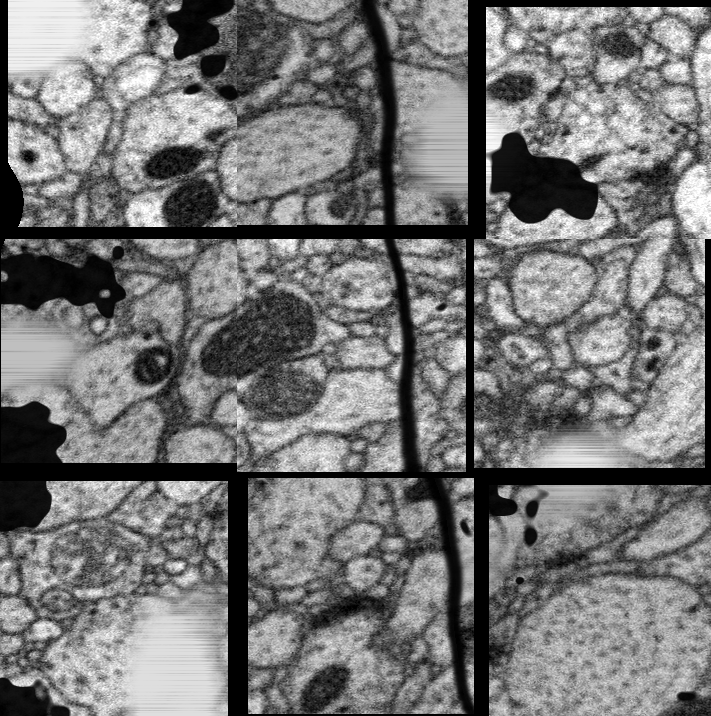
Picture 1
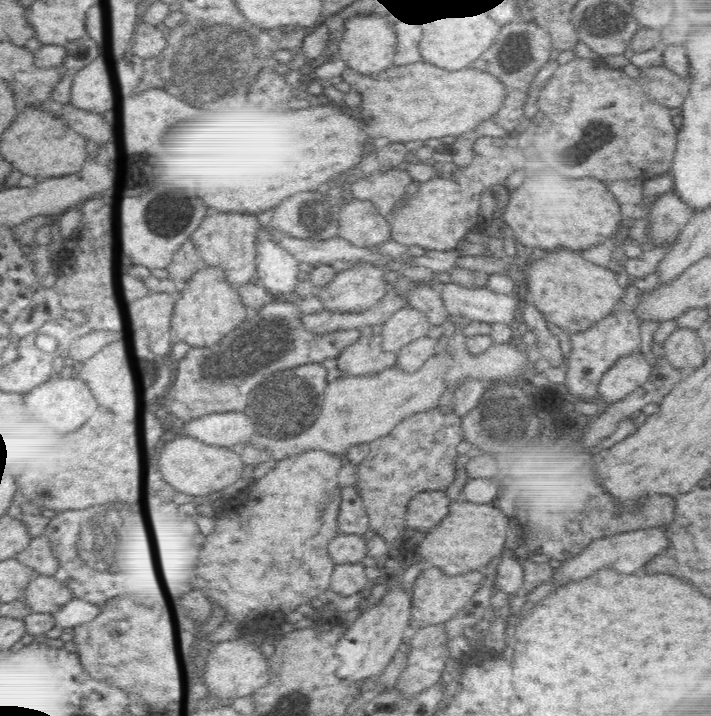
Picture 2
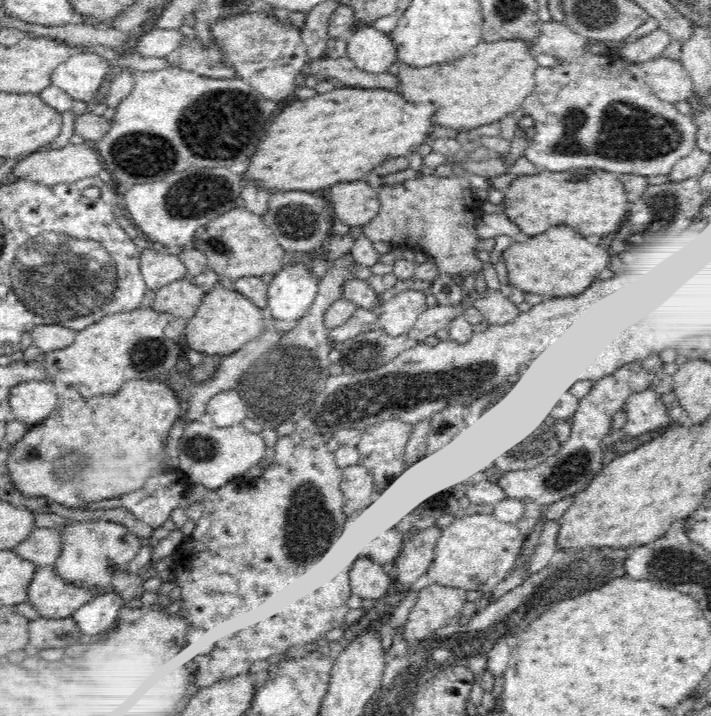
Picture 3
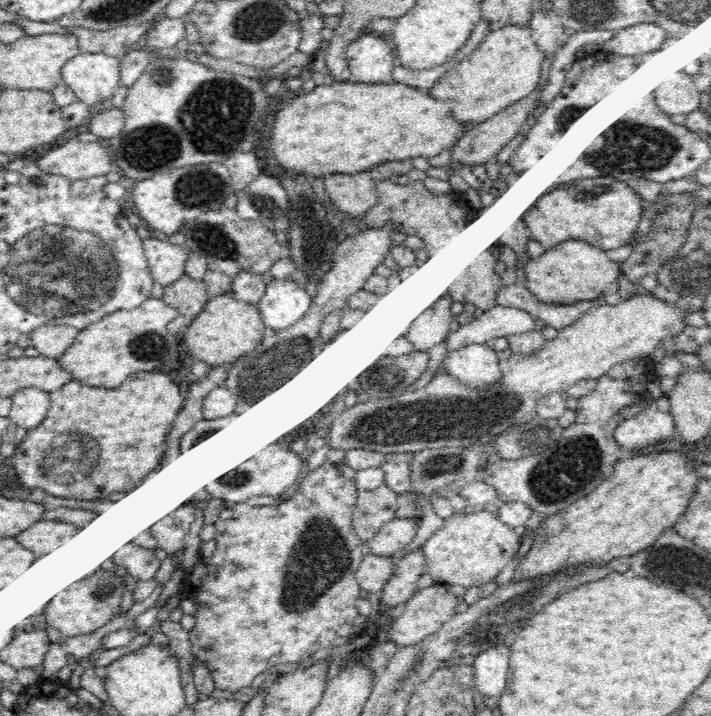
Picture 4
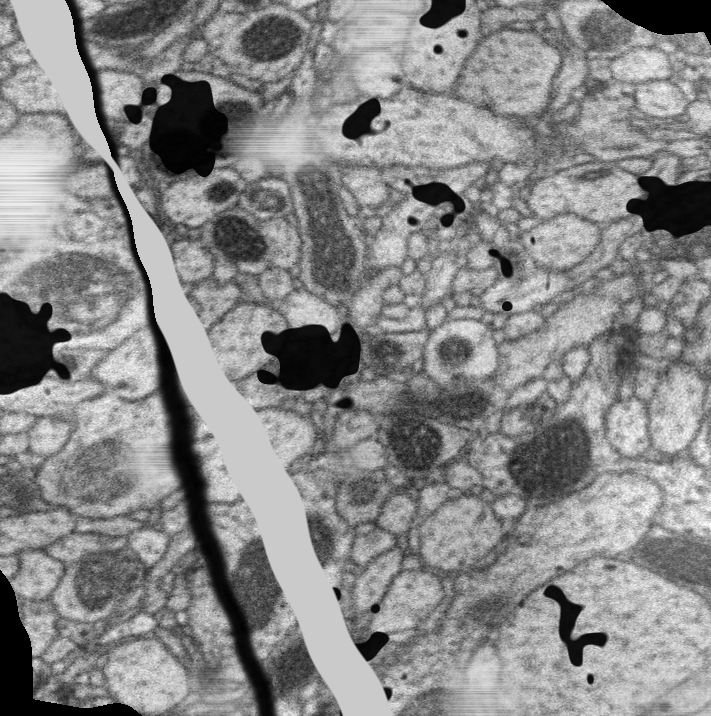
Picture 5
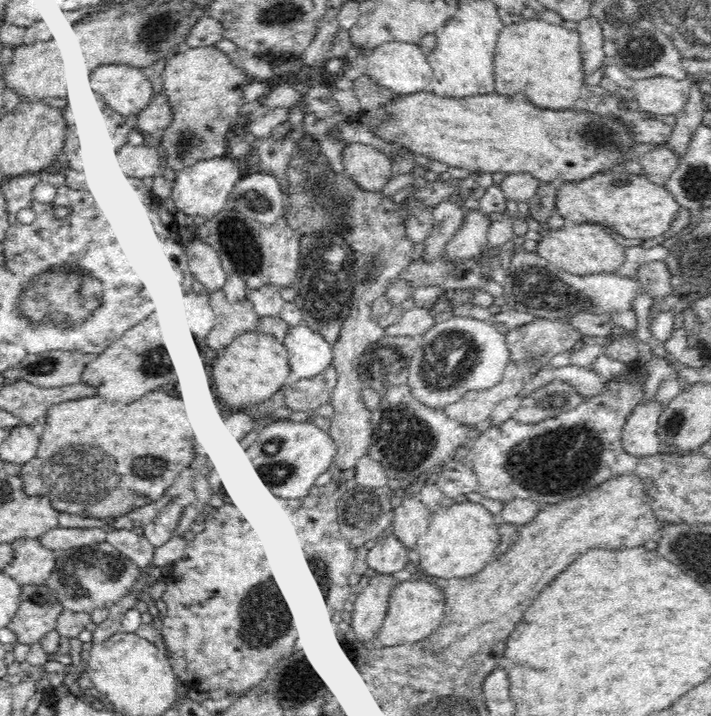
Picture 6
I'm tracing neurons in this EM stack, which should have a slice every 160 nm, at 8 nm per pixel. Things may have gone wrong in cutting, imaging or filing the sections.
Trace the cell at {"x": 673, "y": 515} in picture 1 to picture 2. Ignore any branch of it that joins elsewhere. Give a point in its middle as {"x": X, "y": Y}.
{"x": 626, "y": 554}

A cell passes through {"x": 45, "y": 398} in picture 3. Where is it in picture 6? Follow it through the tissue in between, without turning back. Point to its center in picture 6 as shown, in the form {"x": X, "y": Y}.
{"x": 21, "y": 447}

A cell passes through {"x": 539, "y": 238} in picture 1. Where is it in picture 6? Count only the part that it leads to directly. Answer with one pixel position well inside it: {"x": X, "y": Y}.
{"x": 636, "y": 208}

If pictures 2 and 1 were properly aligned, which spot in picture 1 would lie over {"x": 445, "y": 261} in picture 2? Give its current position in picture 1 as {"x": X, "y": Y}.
{"x": 417, "y": 269}

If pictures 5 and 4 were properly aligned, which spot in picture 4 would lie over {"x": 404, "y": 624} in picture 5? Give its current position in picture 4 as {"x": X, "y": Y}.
{"x": 414, "y": 639}

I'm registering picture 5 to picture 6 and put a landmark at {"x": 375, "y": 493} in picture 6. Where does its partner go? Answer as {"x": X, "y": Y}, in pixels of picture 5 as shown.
{"x": 374, "y": 479}

